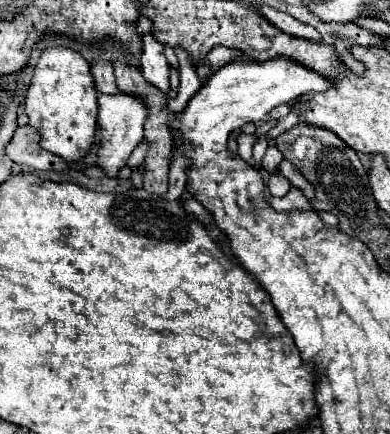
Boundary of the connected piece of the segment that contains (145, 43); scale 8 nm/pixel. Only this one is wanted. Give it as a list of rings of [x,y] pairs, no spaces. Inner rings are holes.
[[[138,17],[136,21],[136,29],[138,35],[142,39],[142,57],[140,57],[140,71],[146,77],[146,81],[150,81],[152,85],[156,85],[160,91],[168,91],[168,61],[162,53],[162,43],[154,37],[152,33],[152,21],[148,17]]]

